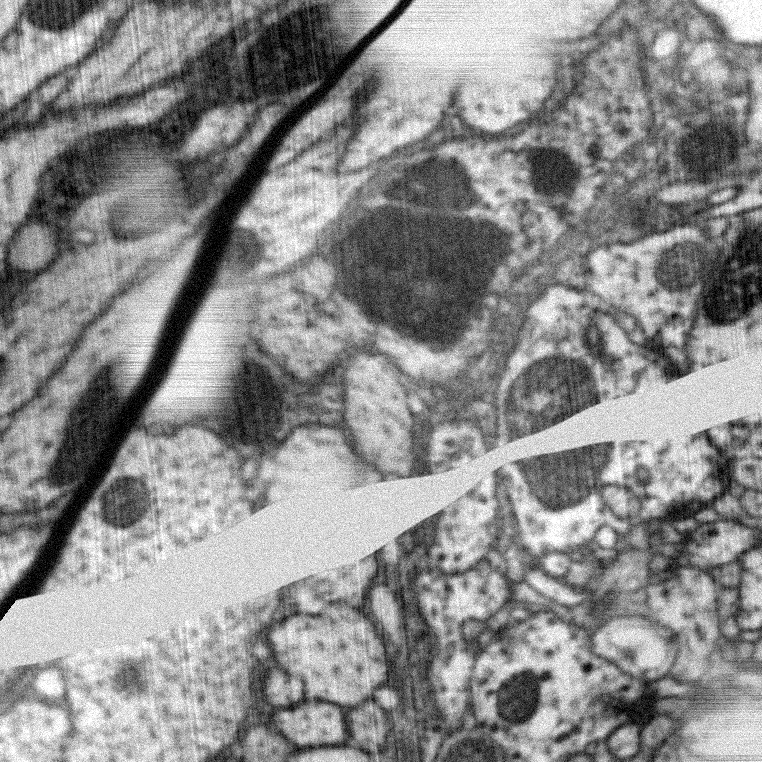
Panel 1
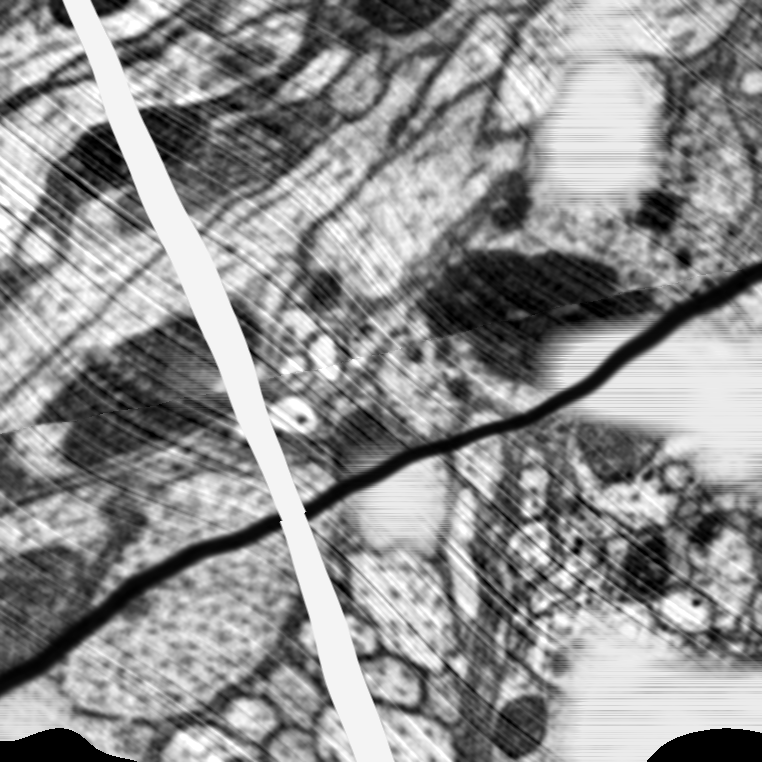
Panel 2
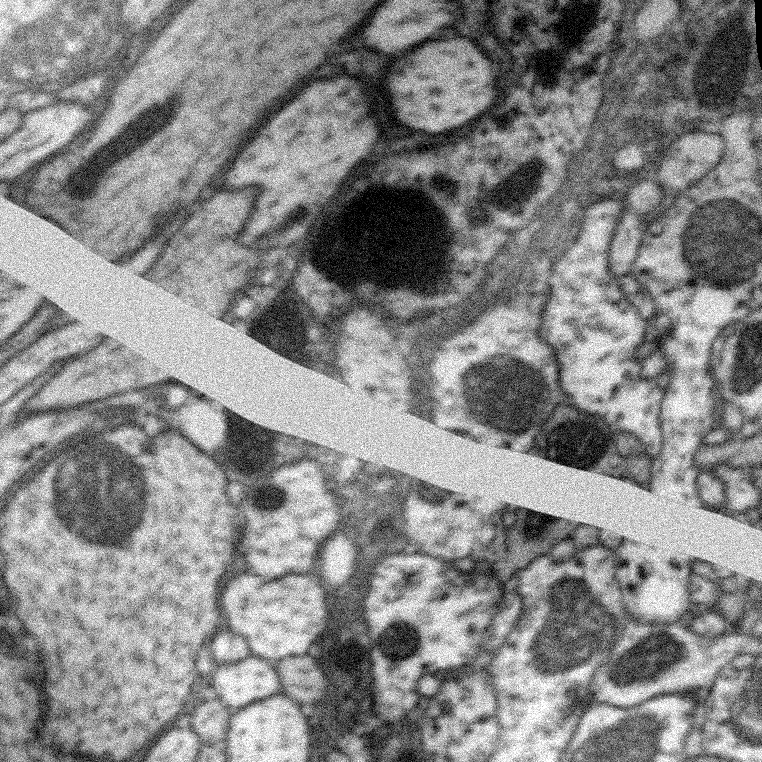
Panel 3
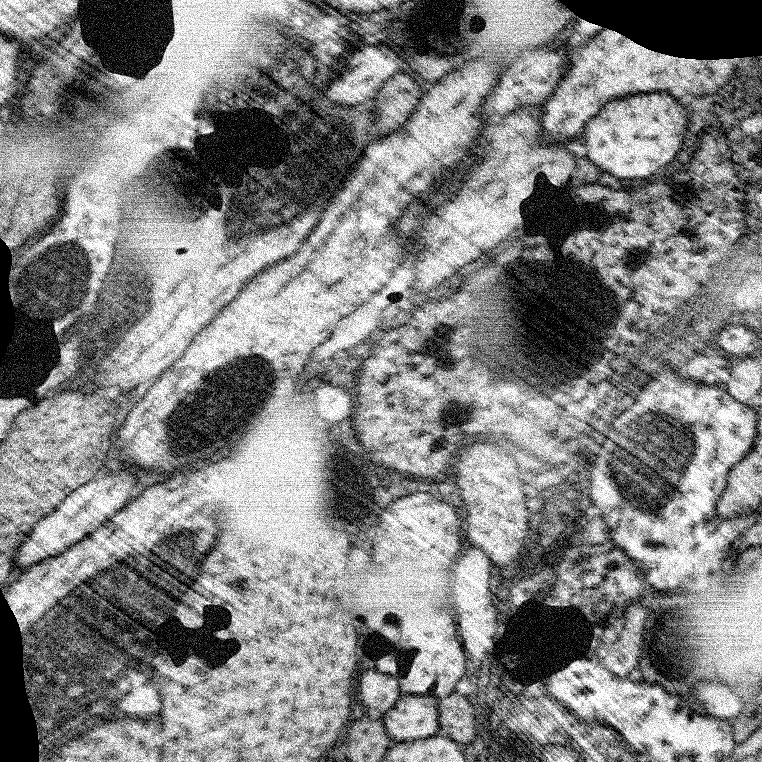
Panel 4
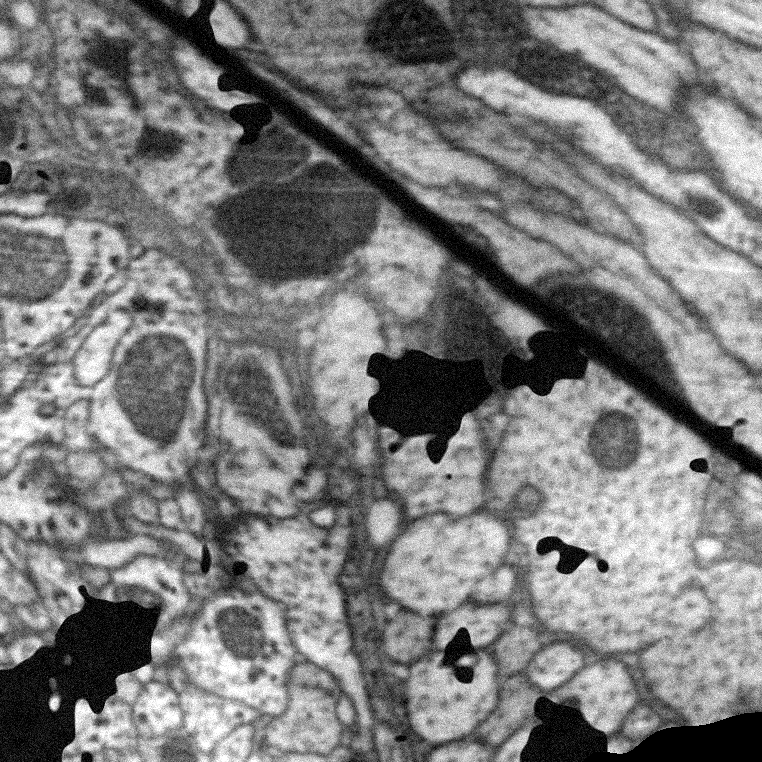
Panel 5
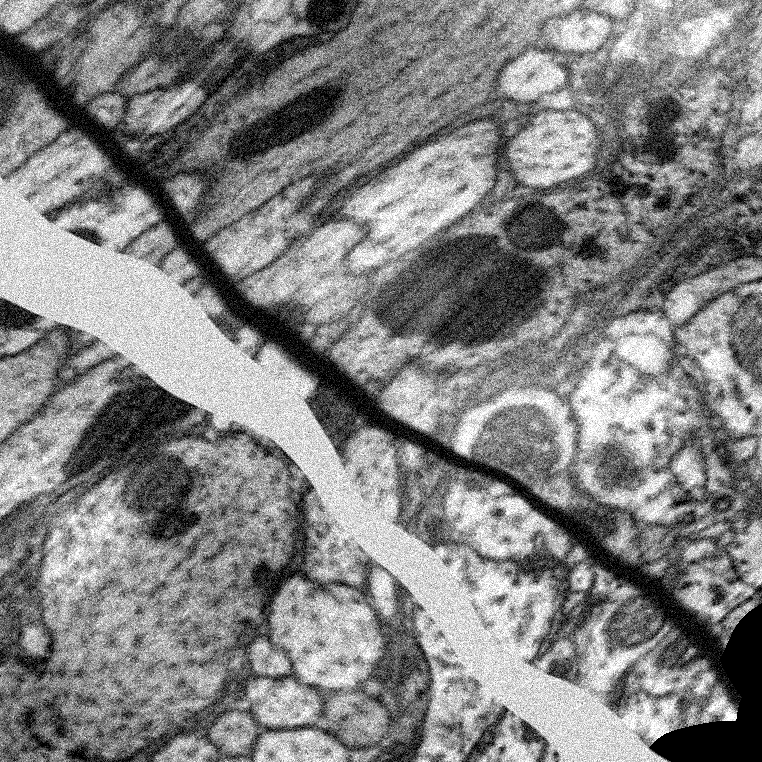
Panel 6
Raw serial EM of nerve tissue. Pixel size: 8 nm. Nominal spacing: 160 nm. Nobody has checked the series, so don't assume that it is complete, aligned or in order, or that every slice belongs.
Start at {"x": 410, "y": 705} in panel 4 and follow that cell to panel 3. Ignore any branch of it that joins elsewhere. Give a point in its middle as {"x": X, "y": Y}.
{"x": 242, "y": 683}

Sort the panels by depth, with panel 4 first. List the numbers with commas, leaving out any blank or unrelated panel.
4, 2, 1, 5, 6, 3

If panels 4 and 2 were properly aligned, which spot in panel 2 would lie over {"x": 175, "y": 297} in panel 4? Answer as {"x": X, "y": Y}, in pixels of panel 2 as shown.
{"x": 97, "y": 252}

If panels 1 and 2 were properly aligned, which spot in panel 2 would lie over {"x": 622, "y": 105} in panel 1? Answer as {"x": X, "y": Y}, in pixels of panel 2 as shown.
{"x": 714, "y": 141}

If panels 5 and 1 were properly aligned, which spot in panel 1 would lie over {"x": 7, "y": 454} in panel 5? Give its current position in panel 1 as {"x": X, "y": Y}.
{"x": 718, "y": 516}

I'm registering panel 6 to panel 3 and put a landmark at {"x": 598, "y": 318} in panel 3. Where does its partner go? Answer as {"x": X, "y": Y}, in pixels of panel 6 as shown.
{"x": 648, "y": 392}

